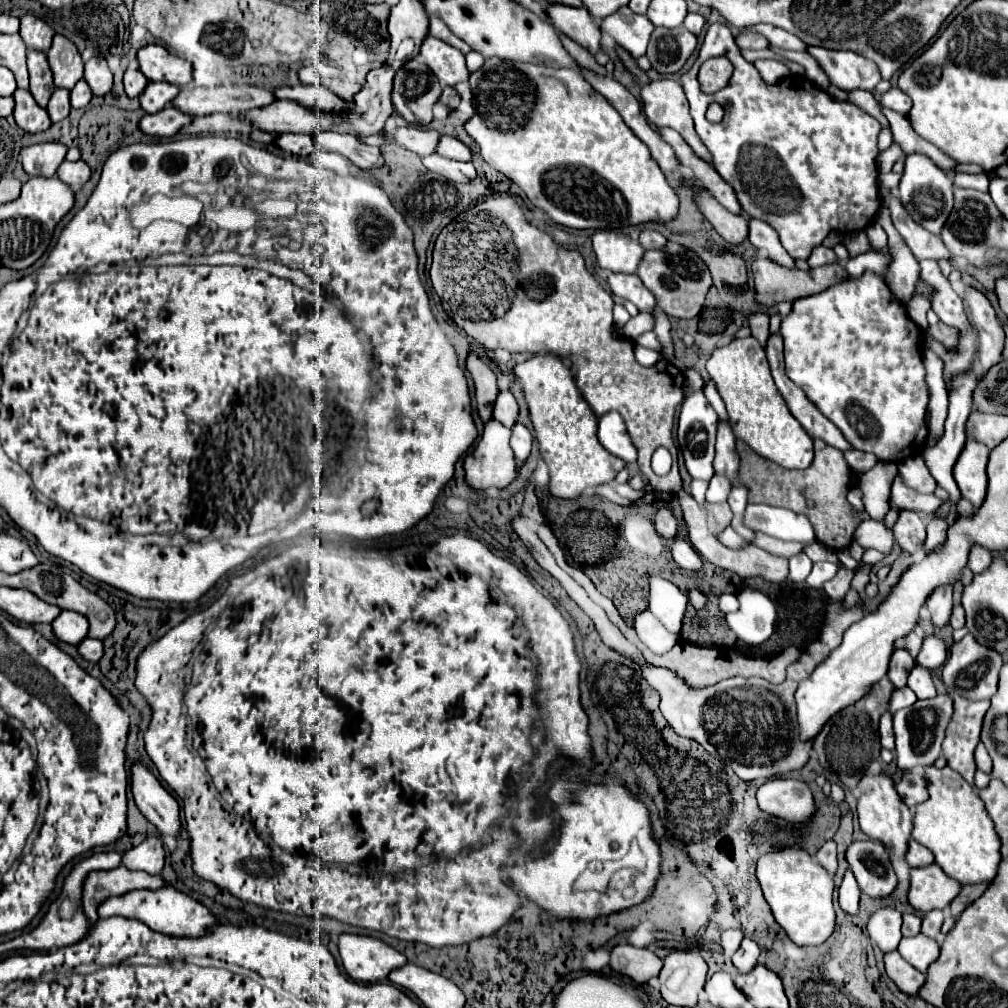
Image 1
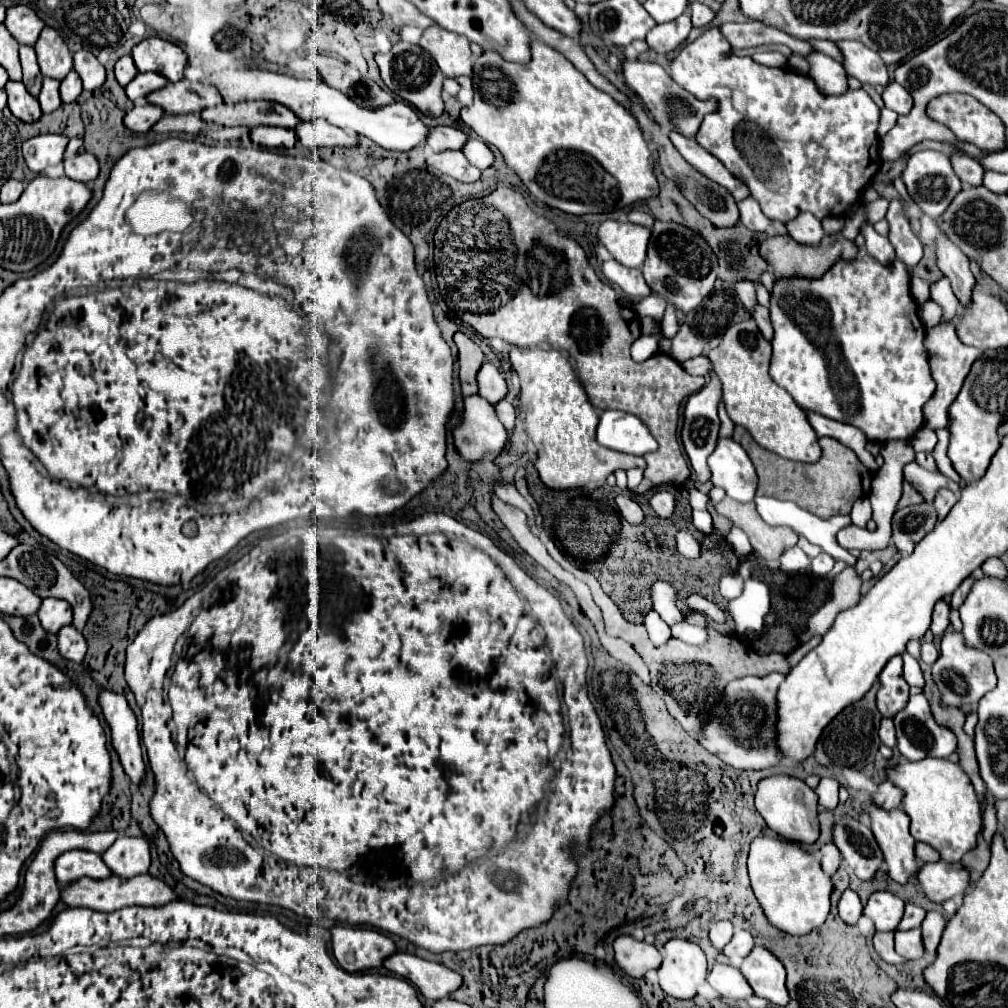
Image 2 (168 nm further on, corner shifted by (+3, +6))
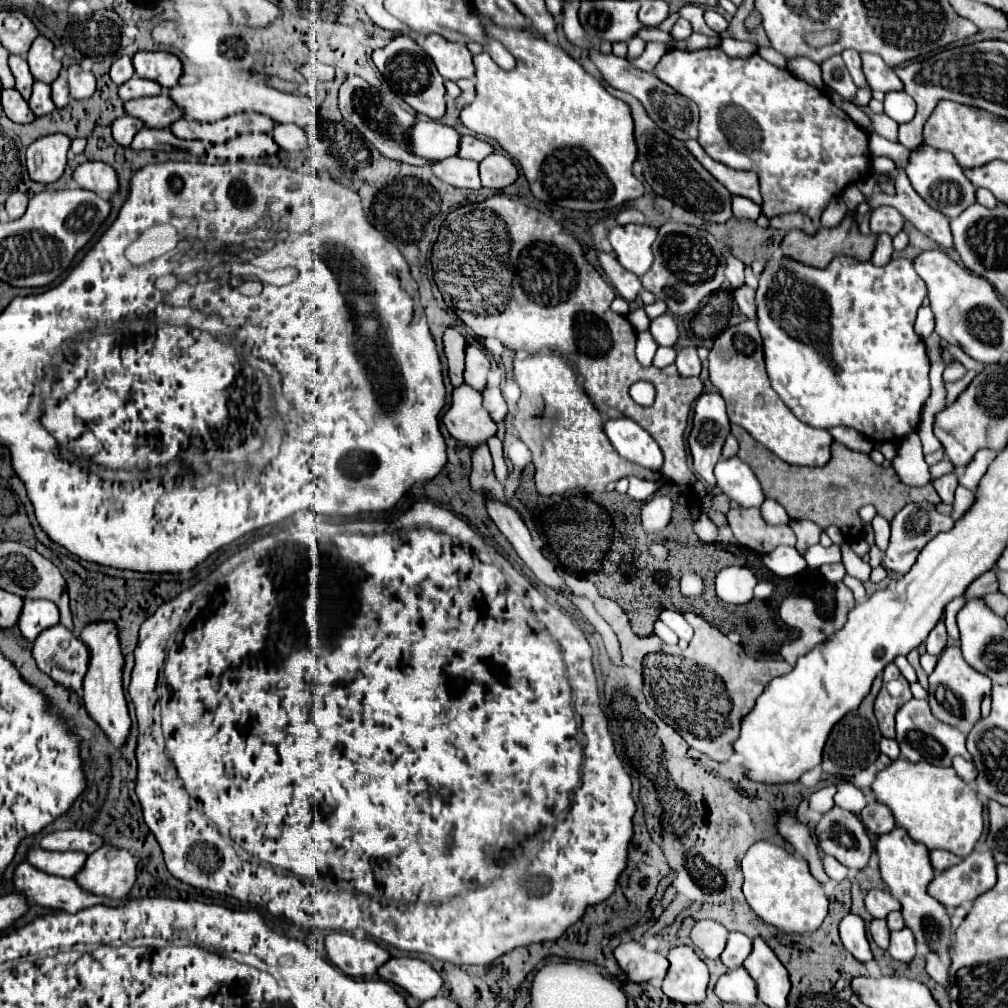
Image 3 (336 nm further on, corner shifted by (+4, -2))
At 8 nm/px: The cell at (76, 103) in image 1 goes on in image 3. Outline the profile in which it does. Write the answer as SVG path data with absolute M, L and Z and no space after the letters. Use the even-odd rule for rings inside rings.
M59 77L59 79L55 79L55 83L51 83L51 99L53 99L53 103L61 109L61 107L65 107L67 103L69 103L69 85L67 85L67 79L65 77Z

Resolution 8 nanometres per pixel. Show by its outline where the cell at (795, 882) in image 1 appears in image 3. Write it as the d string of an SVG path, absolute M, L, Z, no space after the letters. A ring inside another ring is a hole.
M757 841L749 847L747 855L741 861L745 883L743 893L751 909L769 925L785 931L785 933L809 933L817 931L827 917L829 899L823 891L823 885L809 873L807 861L803 857L795 857L793 853L777 847L769 841Z

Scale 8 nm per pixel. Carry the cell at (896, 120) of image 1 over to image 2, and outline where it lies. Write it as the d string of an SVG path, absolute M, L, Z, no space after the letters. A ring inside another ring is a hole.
M952 155L950 159L952 159L952 167L954 167L956 175L960 177L960 181L964 185L972 185L972 187L982 185L984 169L974 159L968 159L966 155Z

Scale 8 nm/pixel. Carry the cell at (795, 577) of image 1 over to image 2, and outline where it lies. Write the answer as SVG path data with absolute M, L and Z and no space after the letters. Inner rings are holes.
M798 545L784 549L784 553L780 555L780 569L782 571L794 573L794 571L804 571L808 567L810 567L810 557Z

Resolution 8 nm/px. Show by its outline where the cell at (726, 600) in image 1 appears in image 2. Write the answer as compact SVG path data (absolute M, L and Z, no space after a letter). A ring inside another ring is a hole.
M726 573L720 579L720 595L726 599L736 599L744 589L744 579L740 573Z

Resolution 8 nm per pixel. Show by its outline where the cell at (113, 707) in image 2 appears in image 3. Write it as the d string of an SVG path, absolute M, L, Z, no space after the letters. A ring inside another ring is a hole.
M93 623L81 631L81 641L89 647L89 669L83 679L83 699L93 721L105 731L115 749L123 749L127 745L127 737L131 731L131 717L127 711L127 701L121 685L121 669L123 655L117 641L117 631L113 623Z

